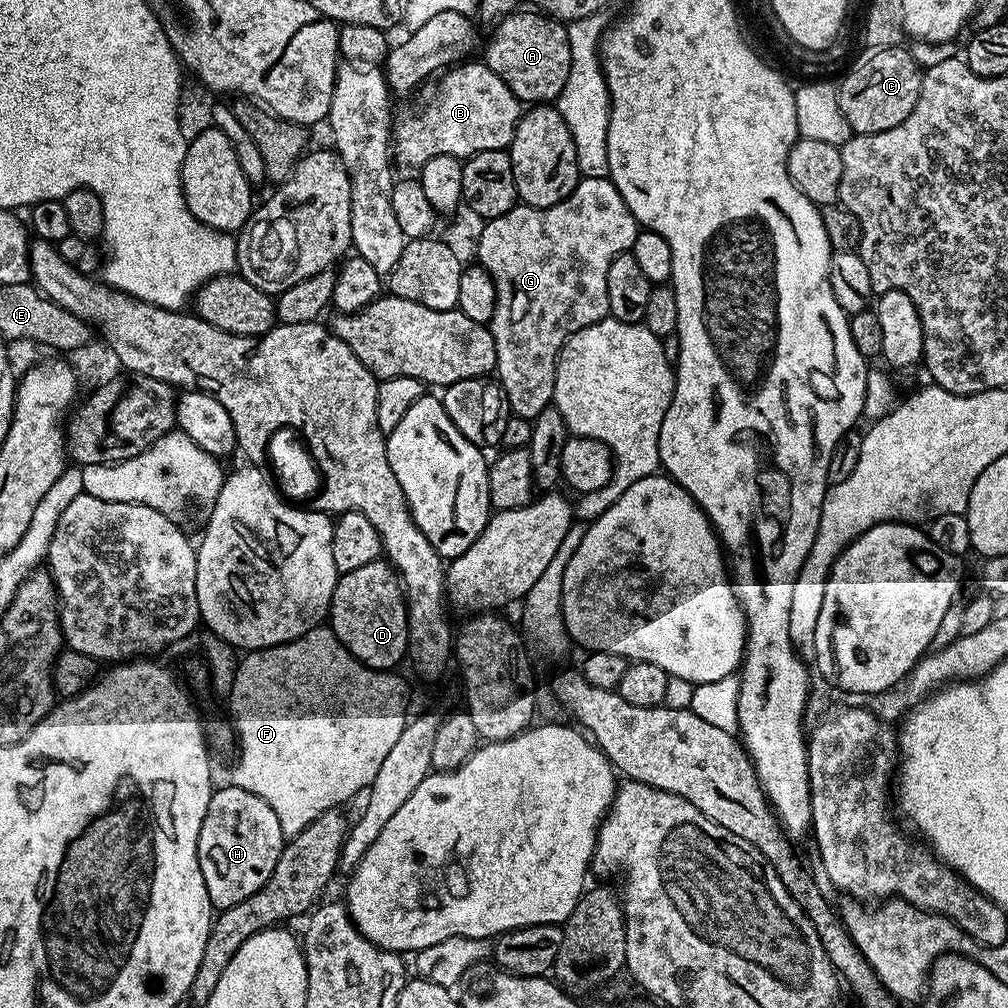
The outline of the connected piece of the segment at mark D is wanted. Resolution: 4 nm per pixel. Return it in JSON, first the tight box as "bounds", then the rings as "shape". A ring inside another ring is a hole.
{"bounds":[330,559,408,670],"shape":[[[387,559],[366,562],[366,566],[358,566],[358,570],[345,572],[337,579],[332,595],[330,627],[348,653],[355,660],[361,660],[367,668],[392,670],[397,667],[399,660],[405,659],[408,651],[408,605],[404,602],[404,586],[400,577]]]}

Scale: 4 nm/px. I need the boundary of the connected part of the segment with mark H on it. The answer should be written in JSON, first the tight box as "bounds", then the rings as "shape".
{"bounds":[198,786,286,910],"shape":[[[227,786],[228,788],[217,787],[213,791],[210,798],[210,806],[206,806],[206,816],[202,818],[202,828],[198,830],[198,866],[202,870],[202,882],[206,882],[206,894],[210,894],[210,902],[213,909],[223,910],[234,906],[238,902],[242,902],[242,898],[250,898],[250,894],[254,894],[254,890],[258,890],[270,878],[270,874],[274,874],[274,866],[278,866],[278,858],[282,854],[286,843],[286,837],[278,822],[278,814],[274,814],[274,810],[270,810],[270,806],[266,806],[266,802],[262,802],[262,798],[258,798],[254,794],[250,794],[246,790],[235,786]]]}

